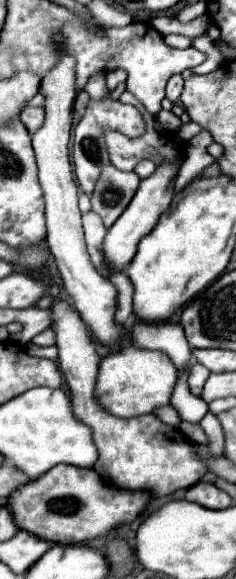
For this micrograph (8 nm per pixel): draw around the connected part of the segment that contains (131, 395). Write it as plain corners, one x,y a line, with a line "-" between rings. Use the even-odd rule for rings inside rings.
136,347
118,349
100,359
100,369
96,375
96,401
104,407
104,411
110,411
116,417
128,419
146,415
170,401
176,379
176,367
166,355
160,355
160,351
144,351

